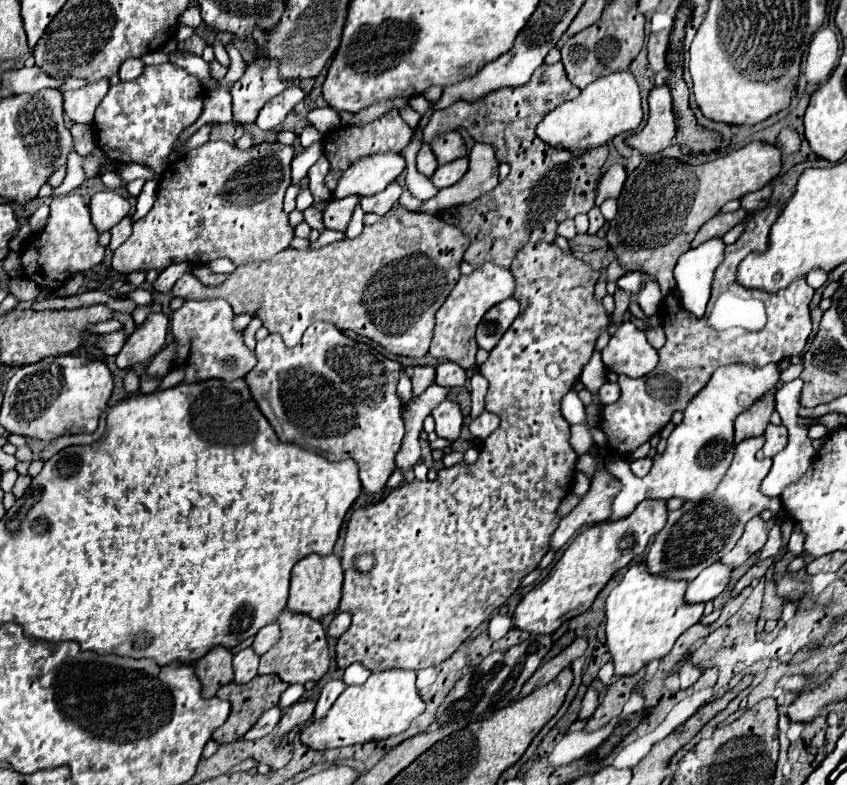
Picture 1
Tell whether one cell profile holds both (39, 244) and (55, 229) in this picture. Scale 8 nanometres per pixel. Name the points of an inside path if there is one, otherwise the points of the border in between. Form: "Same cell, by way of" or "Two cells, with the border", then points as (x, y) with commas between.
Same cell, by way of (50, 240)

